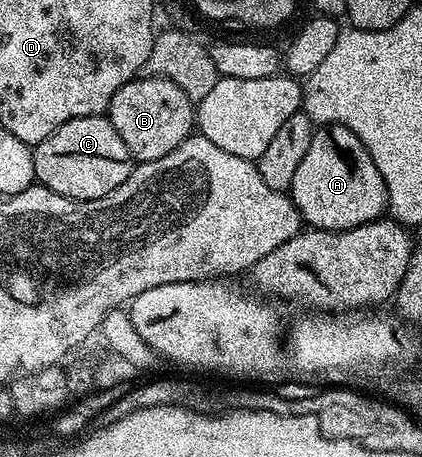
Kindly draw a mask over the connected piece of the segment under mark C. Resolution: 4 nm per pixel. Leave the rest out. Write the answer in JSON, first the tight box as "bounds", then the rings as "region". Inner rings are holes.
{"bounds":[33,115,132,201],"region":[[[105,115],[71,119],[33,149],[36,184],[76,201],[99,199],[107,191],[115,191],[132,170],[127,143],[119,139],[119,131]]]}

